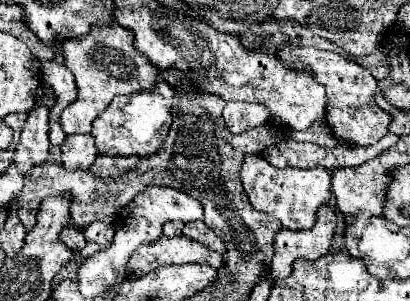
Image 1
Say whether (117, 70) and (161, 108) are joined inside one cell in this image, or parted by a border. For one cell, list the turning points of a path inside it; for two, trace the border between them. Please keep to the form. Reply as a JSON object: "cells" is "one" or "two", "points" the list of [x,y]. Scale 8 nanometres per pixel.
{"cells":"two","points":[[91,133],[93,120],[96,120],[97,116],[100,116],[109,107],[115,96],[152,90],[160,78]]}

